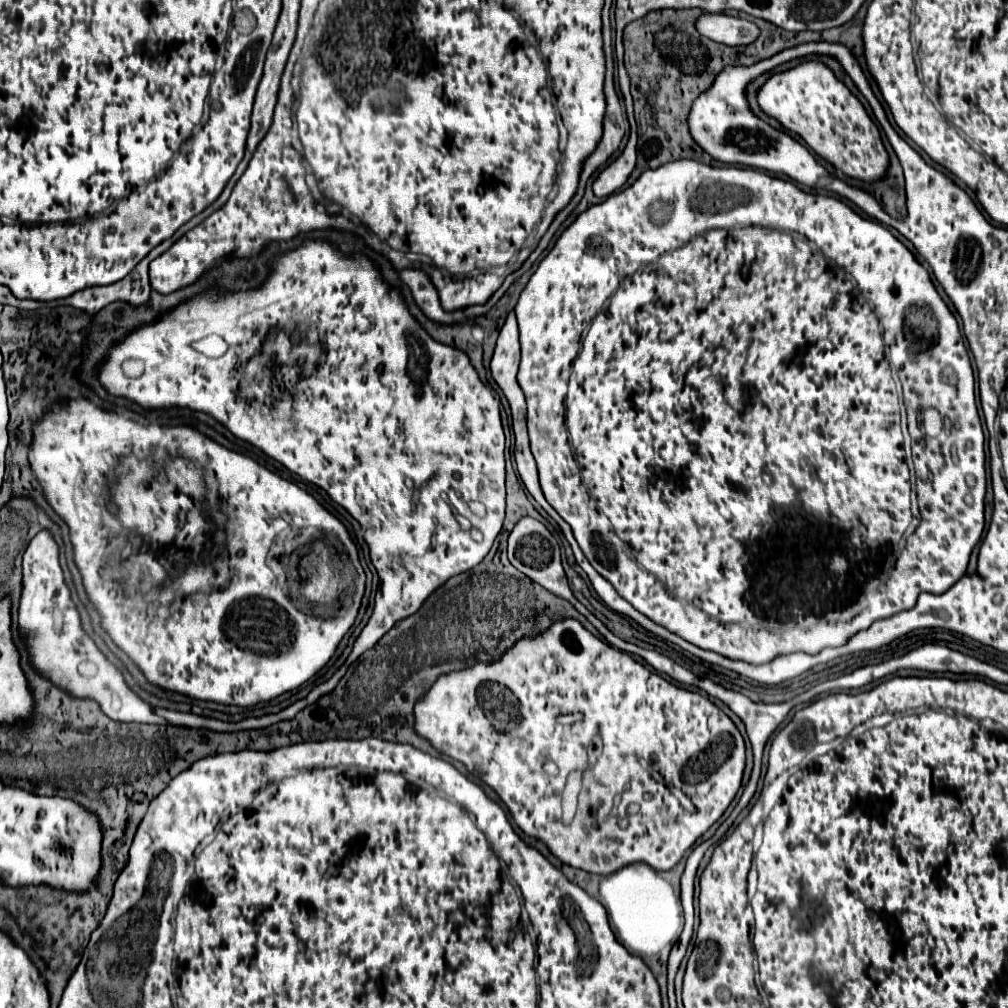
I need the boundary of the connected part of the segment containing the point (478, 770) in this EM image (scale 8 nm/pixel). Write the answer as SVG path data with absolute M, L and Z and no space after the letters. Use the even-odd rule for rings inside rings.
M566 618L566 620L556 620L554 624L550 624L550 628L546 632L540 632L538 636L528 636L528 638L522 638L518 642L514 642L514 646L510 646L498 660L486 664L482 660L476 660L470 668L464 668L460 672L448 672L448 674L442 674L438 676L438 680L430 686L430 690L426 690L418 700L416 700L416 706L414 706L414 730L418 732L418 736L422 736L424 740L428 740L440 754L452 758L452 760L458 760L462 762L468 772L472 772L476 778L480 778L484 784L488 784L498 796L500 800L506 804L506 808L510 810L514 822L518 824L518 828L528 834L530 838L536 838L540 842L544 842L548 846L548 850L562 862L562 864L568 864L572 868L580 868L584 872L590 872L590 874L600 874L600 876L608 876L608 874L614 874L616 870L624 868L626 864L634 864L634 862L644 862L644 864L650 864L654 870L672 870L680 860L682 856L686 854L686 850L692 848L692 844L724 814L724 810L732 804L734 796L738 794L740 786L742 786L742 776L744 776L744 768L746 768L746 746L744 746L744 738L742 734L738 732L736 724L714 704L710 702L706 696L698 694L698 692L692 692L692 690L686 690L686 688L680 688L672 682L668 682L664 676L648 670L644 664L636 662L630 654L614 648L614 646L606 646L604 640L596 638L594 634L590 634L576 618ZM502 686L510 690L510 694L502 694ZM598 726L604 726L604 736L608 738L616 738L618 742L624 742L626 746L630 746L630 752L634 752L638 756L638 760L644 760L652 766L654 772L662 774L662 784L666 784L666 792L654 792L654 796L650 794L652 792L652 778L650 772L642 772L642 774L634 774L634 778L630 778L632 774L628 774L626 782L620 784L620 796L624 792L630 792L630 800L626 800L626 804L620 804L618 812L612 812L608 814L608 818L604 818L604 824L600 826L598 824L598 818L596 818L596 810L604 810L604 808L594 808L594 812L584 812L584 814L576 814L572 824L570 826L564 826L562 824L562 806L560 806L560 798L562 798L562 790L564 790L564 784L566 784L566 774L574 768L582 768L586 766L588 762L588 746L592 742L592 738L598 734ZM576 824L578 828L584 830L584 836L580 836L580 840L576 838Z

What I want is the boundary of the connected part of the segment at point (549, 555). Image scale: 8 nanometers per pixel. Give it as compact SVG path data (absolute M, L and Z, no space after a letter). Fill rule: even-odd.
M524 516L514 526L514 530L508 536L508 560L512 562L514 568L524 572L530 580L544 586L552 594L558 594L558 596L566 598L568 602L572 602L576 606L578 600L574 598L574 594L572 594L572 590L568 586L566 574L564 574L564 568L562 568L562 562L560 562L560 546L558 546L556 538L550 534L550 530L542 522L534 520L530 516Z

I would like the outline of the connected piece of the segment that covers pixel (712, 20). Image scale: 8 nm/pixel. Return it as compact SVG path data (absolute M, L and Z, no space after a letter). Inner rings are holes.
M702 14L696 20L696 28L702 36L728 44L728 46L740 46L740 44L750 44L758 38L758 28L750 20L744 18L732 18L726 14Z

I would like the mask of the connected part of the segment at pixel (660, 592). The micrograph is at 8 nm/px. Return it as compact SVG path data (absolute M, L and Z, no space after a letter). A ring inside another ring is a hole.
M678 160L656 170L646 170L626 190L584 210L562 232L528 280L514 310L522 346L518 384L528 402L528 434L542 492L548 504L572 526L574 538L588 562L624 600L656 624L700 648L714 650L734 660L766 664L778 654L818 654L826 646L842 646L874 620L914 608L920 592L942 594L966 574L970 552L984 530L986 454L982 422L974 398L974 374L958 322L936 292L930 274L912 252L882 224L864 220L838 198L808 194L790 180L772 178L753 168L716 168L696 160ZM658 202L670 204L670 216L662 224L654 224L650 216L650 208ZM912 306L928 306L932 310L936 318L936 342L928 350L908 356L904 318ZM898 344L902 344L902 362L896 362L896 368L906 386L906 410L914 414L932 404L942 412L944 424L952 428L949 434L942 432L936 438L916 438L916 466L924 468L926 476L918 476L920 486L916 492L920 496L922 524L908 538L904 534L912 520L910 472L904 462L898 394L886 360L886 356L894 360L894 348L898 348Z

